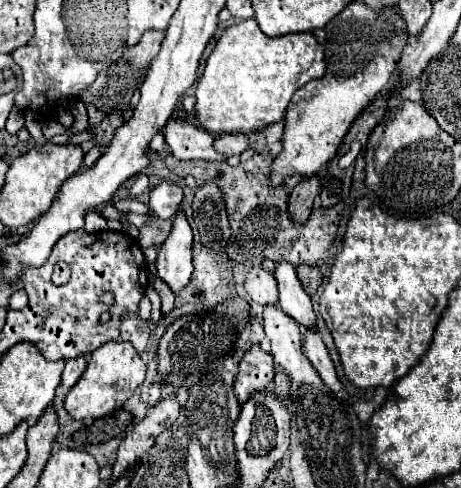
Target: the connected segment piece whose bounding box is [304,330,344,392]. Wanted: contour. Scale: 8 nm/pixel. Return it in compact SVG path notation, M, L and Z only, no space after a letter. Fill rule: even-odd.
M304 330L304 352L308 354L308 360L314 364L314 368L318 370L320 378L328 384L328 388L332 392L340 392L344 390L344 384L340 382L338 374L336 374L336 368L334 368L334 362L330 358L330 352L326 348L326 344L322 342L320 334L318 332L310 332L310 330Z

